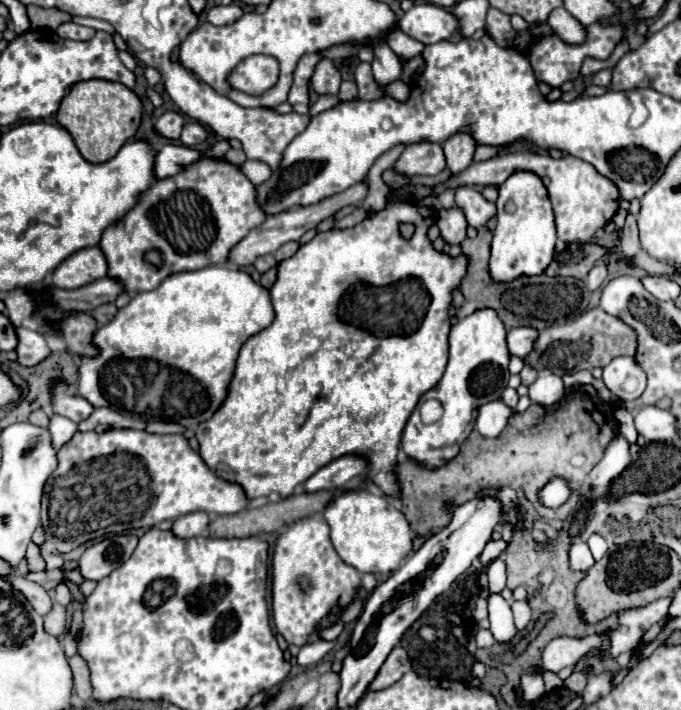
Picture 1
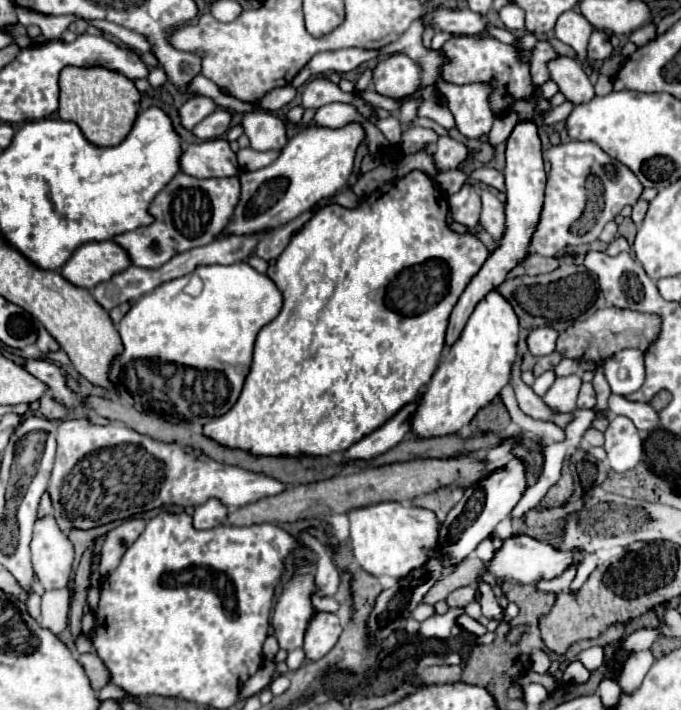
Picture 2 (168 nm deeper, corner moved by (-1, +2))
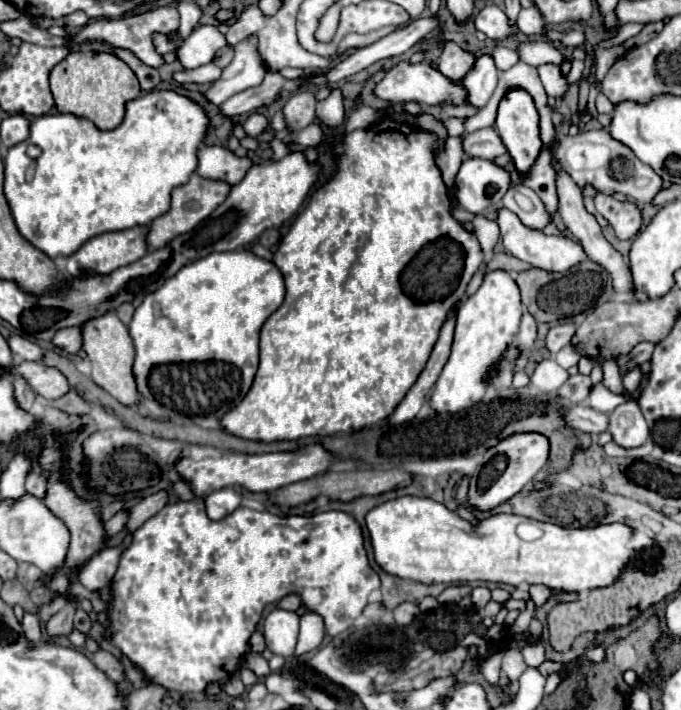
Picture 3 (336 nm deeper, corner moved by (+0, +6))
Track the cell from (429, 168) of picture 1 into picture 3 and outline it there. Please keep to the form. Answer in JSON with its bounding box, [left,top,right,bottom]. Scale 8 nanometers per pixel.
[463,128,505,160]

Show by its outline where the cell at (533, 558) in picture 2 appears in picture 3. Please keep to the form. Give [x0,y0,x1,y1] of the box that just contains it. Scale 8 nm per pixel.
[365,496,631,592]

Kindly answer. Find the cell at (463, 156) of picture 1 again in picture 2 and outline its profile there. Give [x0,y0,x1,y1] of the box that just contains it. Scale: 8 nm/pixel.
[436,78,496,138]

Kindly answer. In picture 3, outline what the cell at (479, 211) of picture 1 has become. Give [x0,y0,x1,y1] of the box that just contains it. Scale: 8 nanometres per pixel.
[497,206,585,272]

